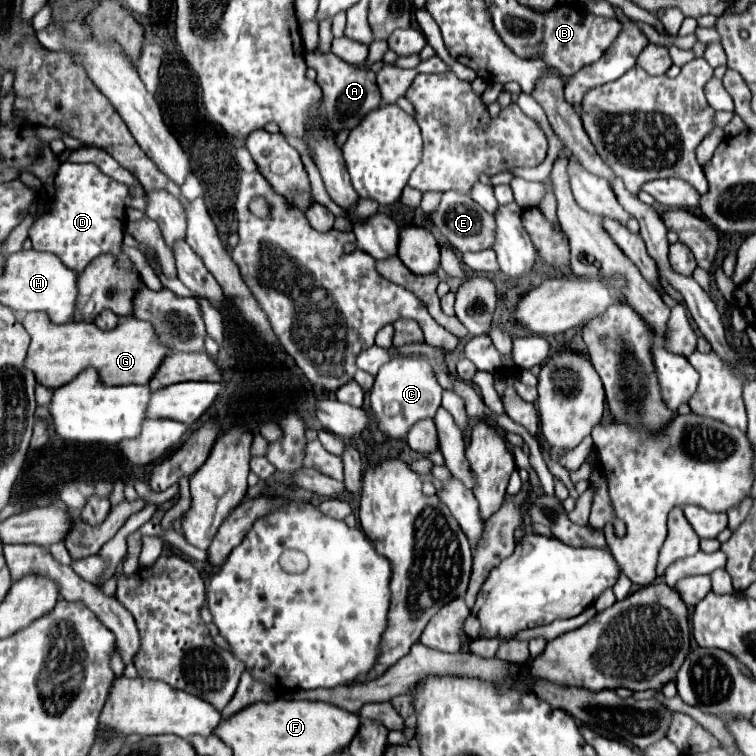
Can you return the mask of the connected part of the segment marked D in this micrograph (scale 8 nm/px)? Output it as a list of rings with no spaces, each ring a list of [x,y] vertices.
[[[62,162],[56,174],[56,198],[50,214],[32,224],[28,238],[36,250],[56,254],[62,264],[74,272],[82,272],[96,256],[110,254],[120,270],[136,270],[134,262],[122,250],[124,234],[124,200],[128,186],[102,174],[96,164]]]

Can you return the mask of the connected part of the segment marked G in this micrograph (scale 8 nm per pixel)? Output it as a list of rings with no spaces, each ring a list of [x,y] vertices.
[[[28,312],[24,314],[22,324],[32,338],[24,366],[34,372],[38,384],[48,388],[68,384],[72,376],[78,376],[78,372],[82,372],[88,366],[96,368],[104,384],[112,386],[148,384],[160,360],[170,352],[168,348],[156,344],[156,334],[152,332],[152,324],[136,318],[126,318],[110,332],[96,328],[96,324],[84,324],[84,322],[52,324],[48,322],[46,312]]]

